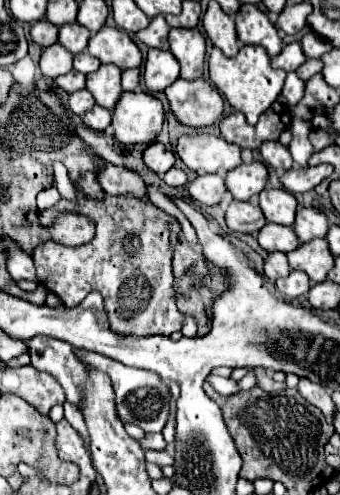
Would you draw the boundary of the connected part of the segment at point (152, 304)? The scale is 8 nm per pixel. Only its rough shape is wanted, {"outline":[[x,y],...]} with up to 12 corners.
{"outline":[[134,194],[60,200],[96,220],[82,246],[44,240],[36,280],[64,306],[104,298],[112,332],[182,328],[180,222]]}

